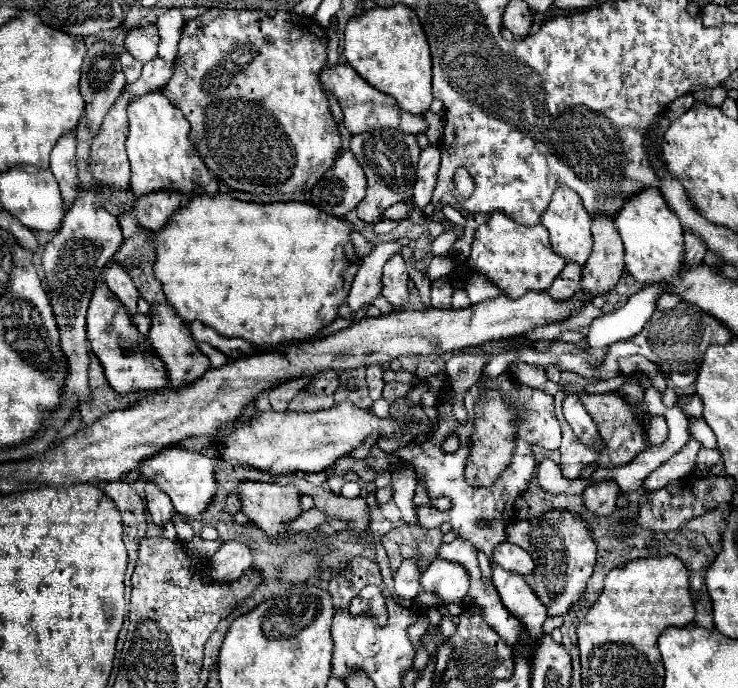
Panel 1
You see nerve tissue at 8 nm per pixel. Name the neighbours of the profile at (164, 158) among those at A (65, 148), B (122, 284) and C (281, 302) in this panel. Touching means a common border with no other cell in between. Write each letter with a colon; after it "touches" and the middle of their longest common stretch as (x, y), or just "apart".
A: apart
B: apart
C: touches (206, 194)

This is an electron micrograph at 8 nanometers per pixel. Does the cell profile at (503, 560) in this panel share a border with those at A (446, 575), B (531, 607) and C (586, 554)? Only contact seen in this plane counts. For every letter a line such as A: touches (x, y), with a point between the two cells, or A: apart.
A: apart
B: touches (507, 569)
C: touches (525, 551)

